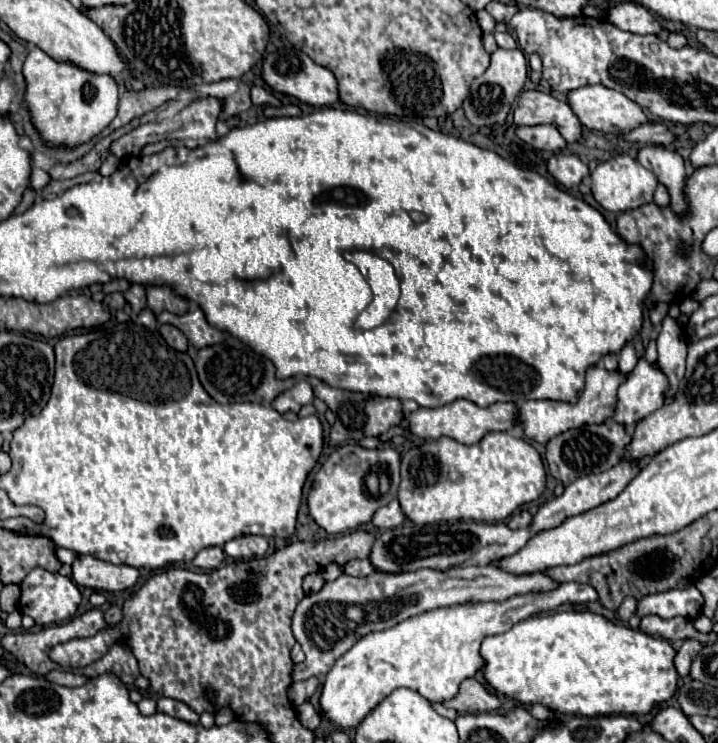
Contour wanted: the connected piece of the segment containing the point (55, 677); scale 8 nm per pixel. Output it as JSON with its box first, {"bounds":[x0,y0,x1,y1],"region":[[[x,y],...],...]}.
{"bounds":[45,670,90,687],"region":[[[53,670],[49,672],[45,677],[46,679],[48,679],[48,681],[52,683],[67,687],[82,686],[90,680],[83,675],[77,675],[63,670]]]}

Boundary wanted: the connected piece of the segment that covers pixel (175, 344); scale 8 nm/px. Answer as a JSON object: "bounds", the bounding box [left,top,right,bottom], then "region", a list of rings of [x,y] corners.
{"bounds":[158,325,188,351],"region":[[[158,325],[158,331],[162,333],[164,341],[172,347],[172,349],[178,349],[178,351],[186,351],[188,349],[188,341],[184,337],[184,333],[180,329],[176,329],[174,325]]]}

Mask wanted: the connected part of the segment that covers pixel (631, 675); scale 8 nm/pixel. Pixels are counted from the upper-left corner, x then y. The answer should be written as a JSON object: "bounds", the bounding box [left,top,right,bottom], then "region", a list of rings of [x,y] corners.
{"bounds":[480,611,676,715],"region":[[[590,611],[536,615],[510,631],[486,637],[480,647],[486,683],[522,705],[540,703],[572,715],[640,715],[670,699],[670,657],[676,649],[660,637],[616,625]]]}

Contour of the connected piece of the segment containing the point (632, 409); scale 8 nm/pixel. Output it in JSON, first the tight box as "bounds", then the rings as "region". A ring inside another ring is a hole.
{"bounds":[612,357,668,429],"region":[[[646,357],[638,359],[634,371],[618,389],[618,405],[612,419],[630,429],[642,417],[662,407],[666,389],[668,377],[660,365],[650,363]]]}

